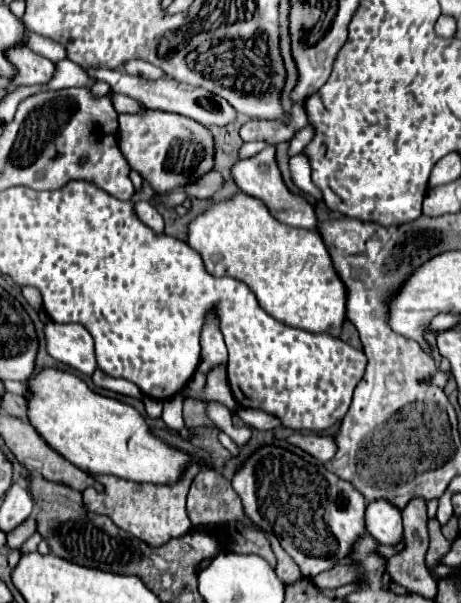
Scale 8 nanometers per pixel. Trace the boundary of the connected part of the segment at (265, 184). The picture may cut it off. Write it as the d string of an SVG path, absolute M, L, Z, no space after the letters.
M274 145L266 147L264 151L260 151L254 157L239 160L232 173L234 173L234 179L236 179L238 187L244 193L262 199L268 205L268 209L276 215L276 219L280 219L282 223L292 225L292 227L302 227L302 229L316 229L318 227L318 217L316 217L314 207L302 195L292 193L286 187L286 183L282 179L282 173L278 169L278 163L276 163L276 147Z

